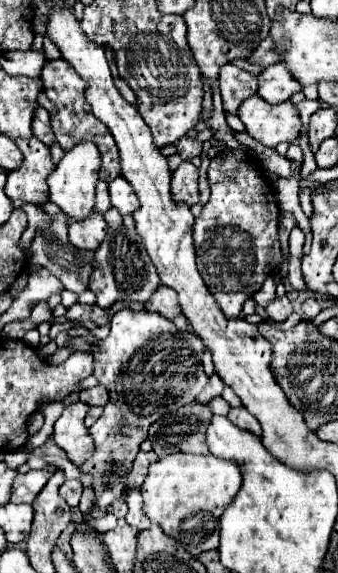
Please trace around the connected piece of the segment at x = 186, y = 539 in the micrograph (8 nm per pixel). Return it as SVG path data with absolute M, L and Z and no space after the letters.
M173 453L149 467L141 485L143 513L173 537L187 553L199 555L219 547L219 517L241 487L239 467L215 455Z

